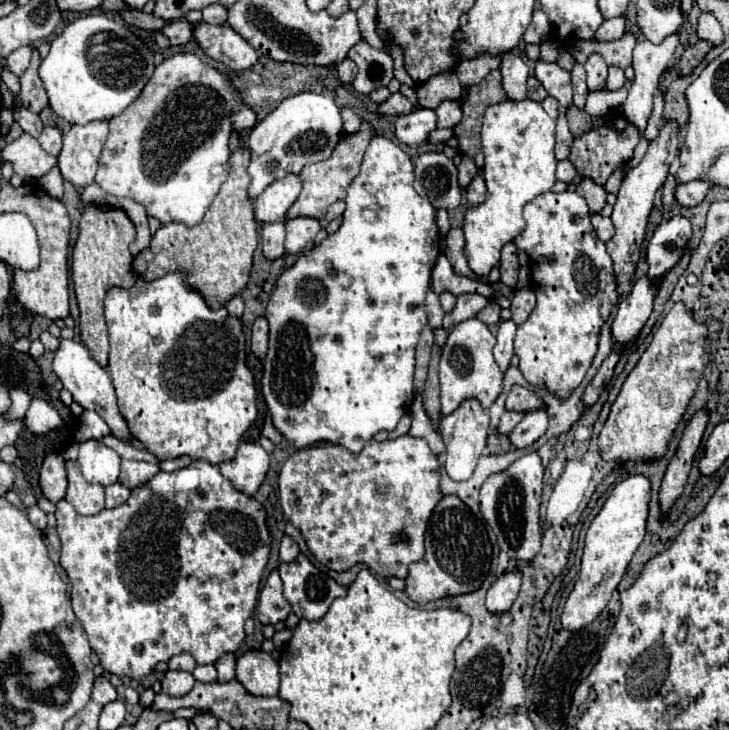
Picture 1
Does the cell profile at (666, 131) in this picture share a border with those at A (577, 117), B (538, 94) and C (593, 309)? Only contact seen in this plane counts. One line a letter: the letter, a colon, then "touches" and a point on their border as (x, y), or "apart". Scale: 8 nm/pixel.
A: apart
B: apart
C: touches (611, 261)

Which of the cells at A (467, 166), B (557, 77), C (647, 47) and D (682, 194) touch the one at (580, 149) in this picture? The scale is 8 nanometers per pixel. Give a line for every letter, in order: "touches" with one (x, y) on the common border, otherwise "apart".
A: apart
B: apart
C: touches (635, 126)
D: apart

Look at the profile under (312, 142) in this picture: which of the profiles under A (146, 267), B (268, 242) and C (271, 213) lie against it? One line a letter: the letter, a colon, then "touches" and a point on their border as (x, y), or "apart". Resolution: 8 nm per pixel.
A: touches (247, 168)
B: apart
C: touches (275, 180)

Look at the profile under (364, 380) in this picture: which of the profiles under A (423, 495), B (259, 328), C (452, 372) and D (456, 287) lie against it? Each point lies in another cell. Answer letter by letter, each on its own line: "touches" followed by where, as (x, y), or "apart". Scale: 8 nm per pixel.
A: touches (339, 445)
B: touches (268, 336)
C: apart
D: touches (433, 267)

